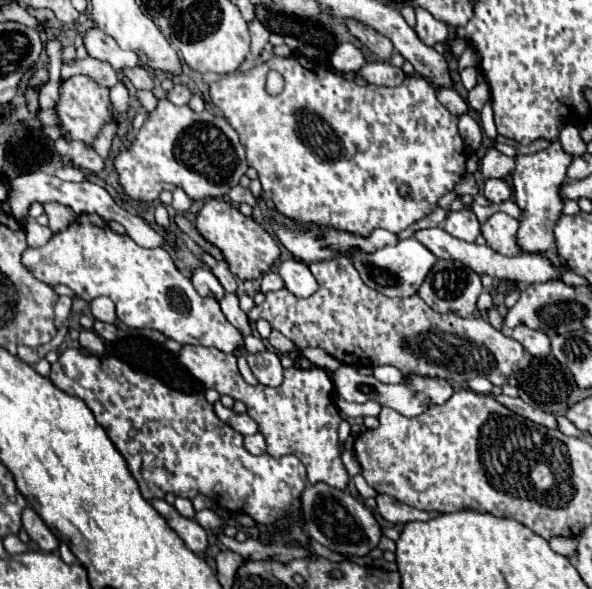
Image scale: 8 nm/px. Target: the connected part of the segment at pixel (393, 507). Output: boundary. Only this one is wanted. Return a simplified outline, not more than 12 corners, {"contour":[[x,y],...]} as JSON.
{"contour":[[379,494],[377,512],[391,524],[427,520],[429,512],[399,504],[387,494]]}

